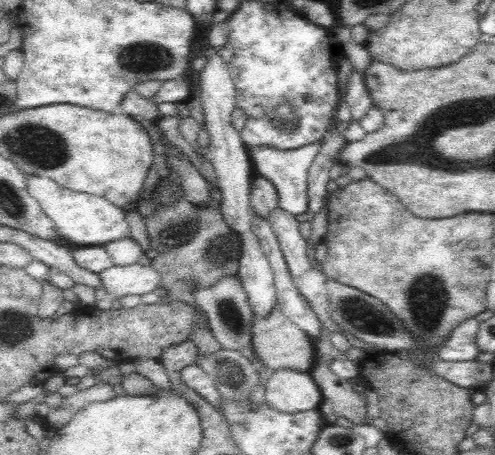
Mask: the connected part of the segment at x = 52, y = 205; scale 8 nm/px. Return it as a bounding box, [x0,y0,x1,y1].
[24,174,130,248]

